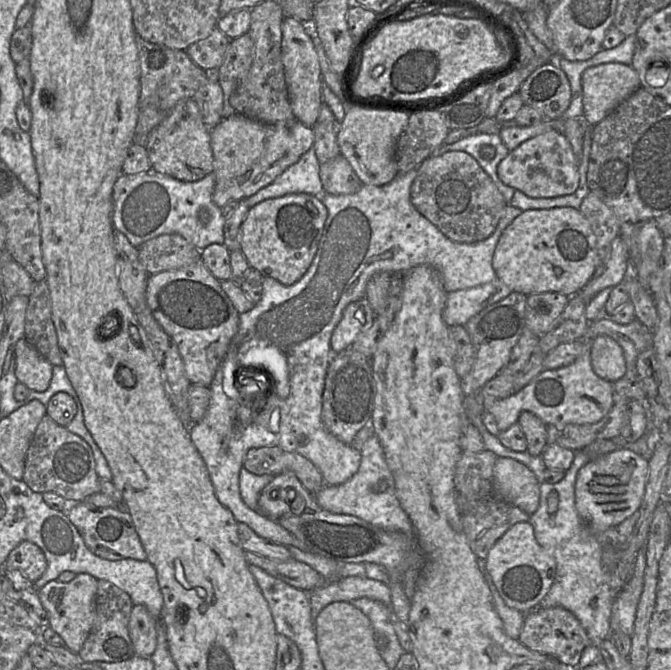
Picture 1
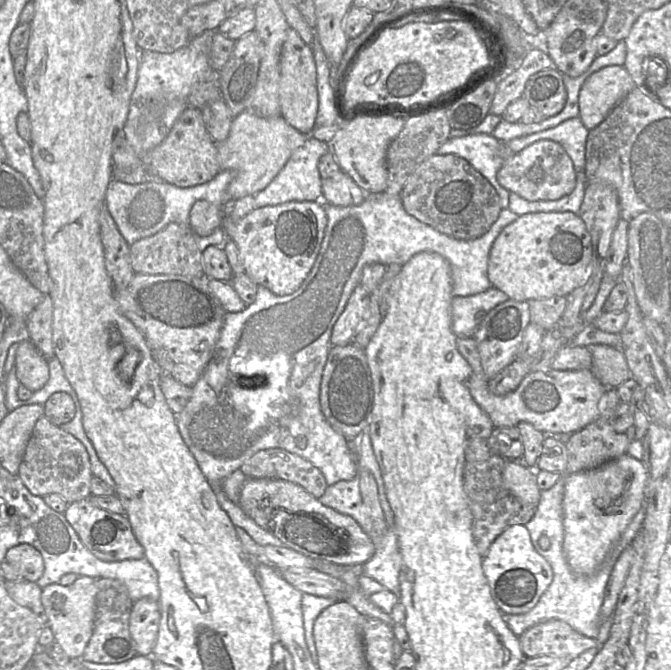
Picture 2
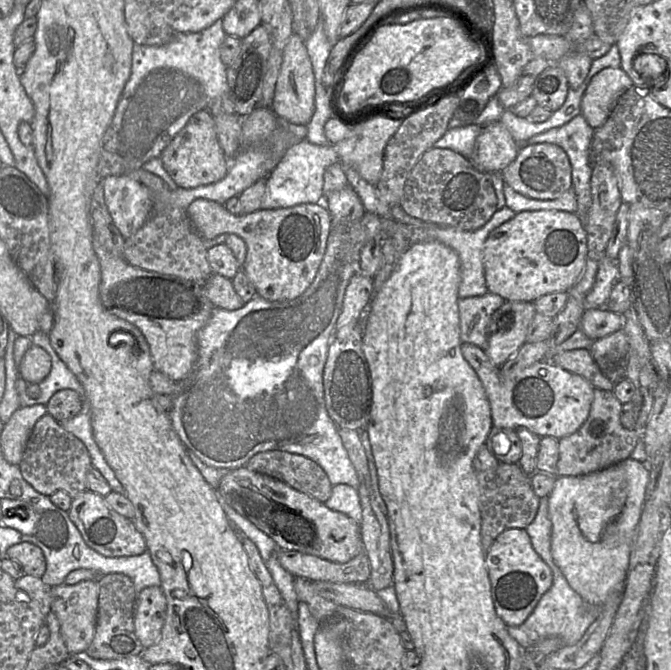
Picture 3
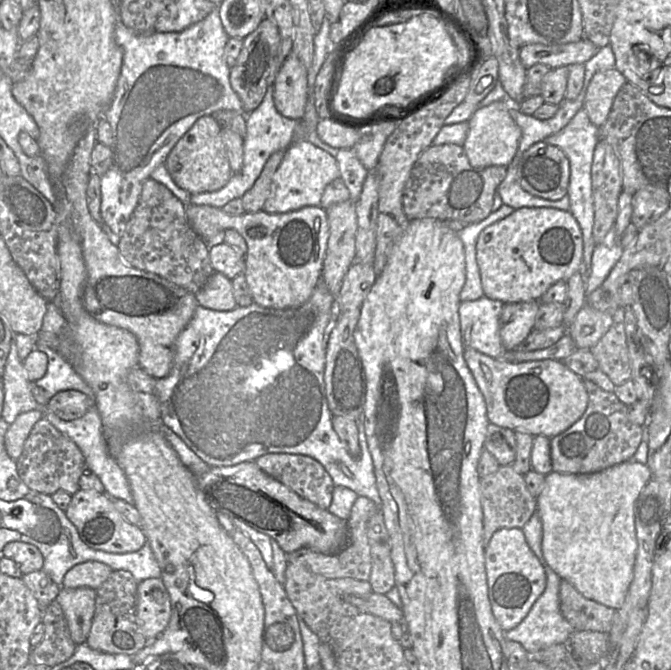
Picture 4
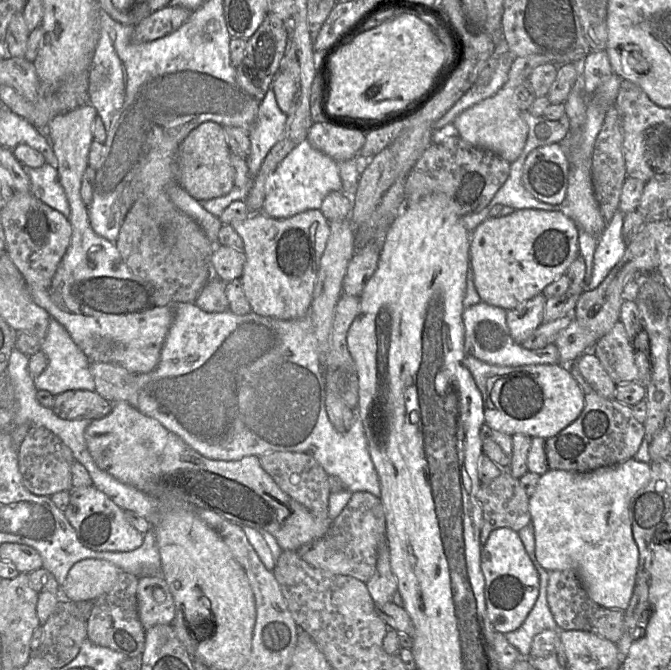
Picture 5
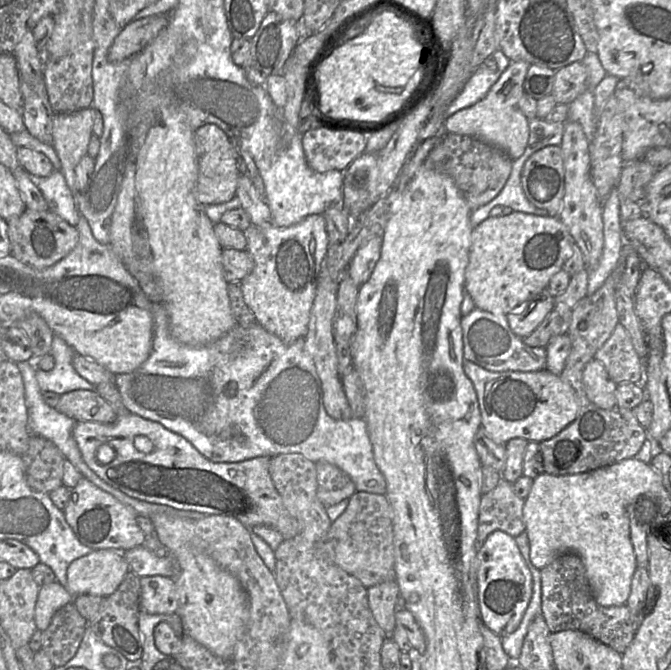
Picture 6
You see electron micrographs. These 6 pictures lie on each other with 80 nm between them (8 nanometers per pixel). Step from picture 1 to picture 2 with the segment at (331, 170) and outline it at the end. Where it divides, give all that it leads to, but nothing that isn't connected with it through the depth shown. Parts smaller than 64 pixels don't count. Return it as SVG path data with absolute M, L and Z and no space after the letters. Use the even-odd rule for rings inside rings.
M345 172L321 179L322 194L327 203L338 207L357 206L365 199L365 193Z

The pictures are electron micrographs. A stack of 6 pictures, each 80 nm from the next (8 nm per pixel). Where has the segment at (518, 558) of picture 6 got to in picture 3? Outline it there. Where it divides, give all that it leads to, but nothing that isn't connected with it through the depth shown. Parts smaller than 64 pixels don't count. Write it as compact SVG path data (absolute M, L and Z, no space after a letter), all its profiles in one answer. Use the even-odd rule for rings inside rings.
M507 528L486 553L486 567L497 615L506 626L518 626L531 614L541 596L552 584L552 571L536 553L524 528Z

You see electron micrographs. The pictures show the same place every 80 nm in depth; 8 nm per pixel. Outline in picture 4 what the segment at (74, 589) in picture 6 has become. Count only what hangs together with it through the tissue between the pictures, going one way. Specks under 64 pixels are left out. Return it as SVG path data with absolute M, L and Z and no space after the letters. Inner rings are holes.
M87 561L72 567L64 576L63 587L89 587L97 590L112 573L111 567L97 562Z

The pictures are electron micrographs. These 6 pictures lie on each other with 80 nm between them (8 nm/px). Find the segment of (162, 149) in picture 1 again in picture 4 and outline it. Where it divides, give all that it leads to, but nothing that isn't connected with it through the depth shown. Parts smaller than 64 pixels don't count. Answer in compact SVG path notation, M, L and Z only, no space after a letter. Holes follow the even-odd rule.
M211 115L200 117L173 147L166 159L165 166L174 182L191 195L223 188L233 173L218 122Z

